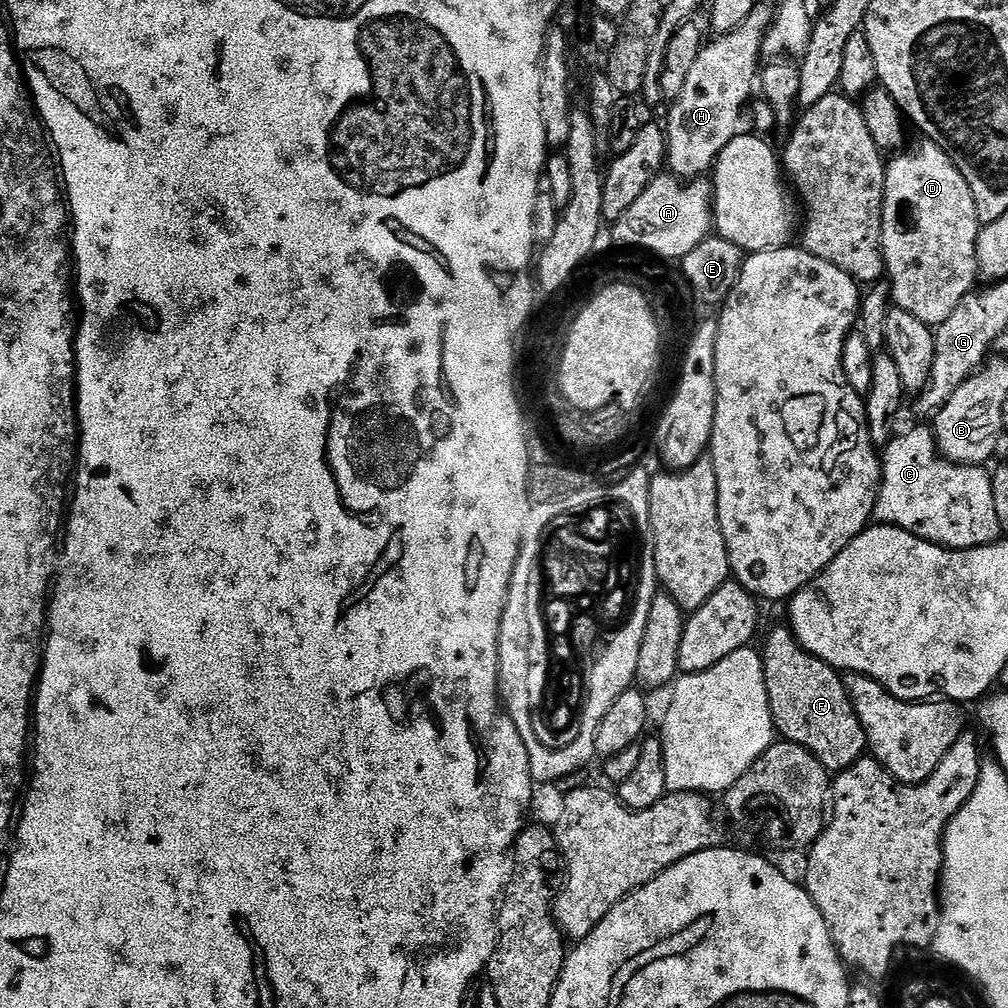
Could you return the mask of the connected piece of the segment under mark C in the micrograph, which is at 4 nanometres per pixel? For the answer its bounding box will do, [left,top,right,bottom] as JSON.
[873,428,1001,551]

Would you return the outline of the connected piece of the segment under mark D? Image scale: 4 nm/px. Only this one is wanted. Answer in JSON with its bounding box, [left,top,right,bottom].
[880,142,982,326]

